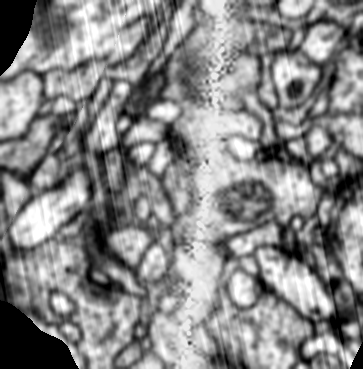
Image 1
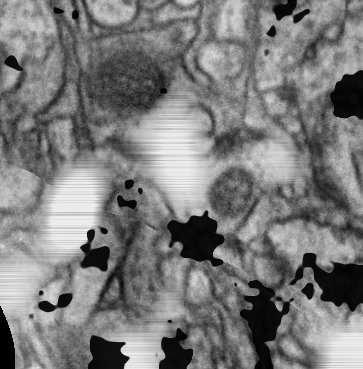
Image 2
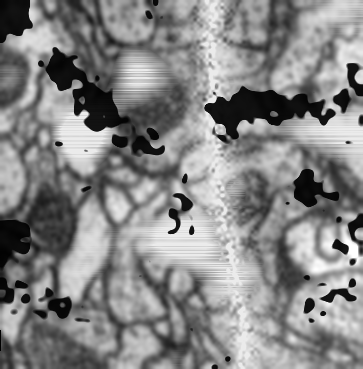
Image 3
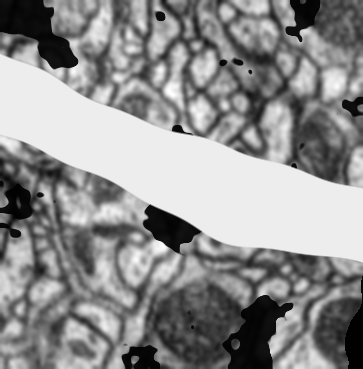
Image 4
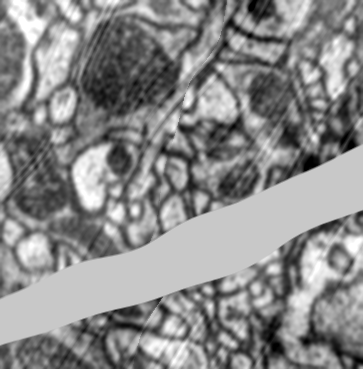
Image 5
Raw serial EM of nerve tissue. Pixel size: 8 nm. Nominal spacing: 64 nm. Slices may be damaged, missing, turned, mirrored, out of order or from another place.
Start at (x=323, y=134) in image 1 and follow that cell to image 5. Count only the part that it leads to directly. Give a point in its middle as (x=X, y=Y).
(x=310, y=73)

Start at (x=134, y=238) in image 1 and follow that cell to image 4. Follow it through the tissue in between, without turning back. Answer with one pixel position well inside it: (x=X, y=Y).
(x=225, y=84)

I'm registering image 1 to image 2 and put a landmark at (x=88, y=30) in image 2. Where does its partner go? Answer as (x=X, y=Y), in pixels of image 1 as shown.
(x=189, y=14)

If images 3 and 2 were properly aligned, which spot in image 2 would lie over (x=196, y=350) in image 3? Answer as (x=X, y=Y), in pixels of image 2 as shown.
(x=212, y=349)

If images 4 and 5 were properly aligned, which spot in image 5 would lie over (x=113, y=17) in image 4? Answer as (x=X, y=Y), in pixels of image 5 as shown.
(x=282, y=328)

